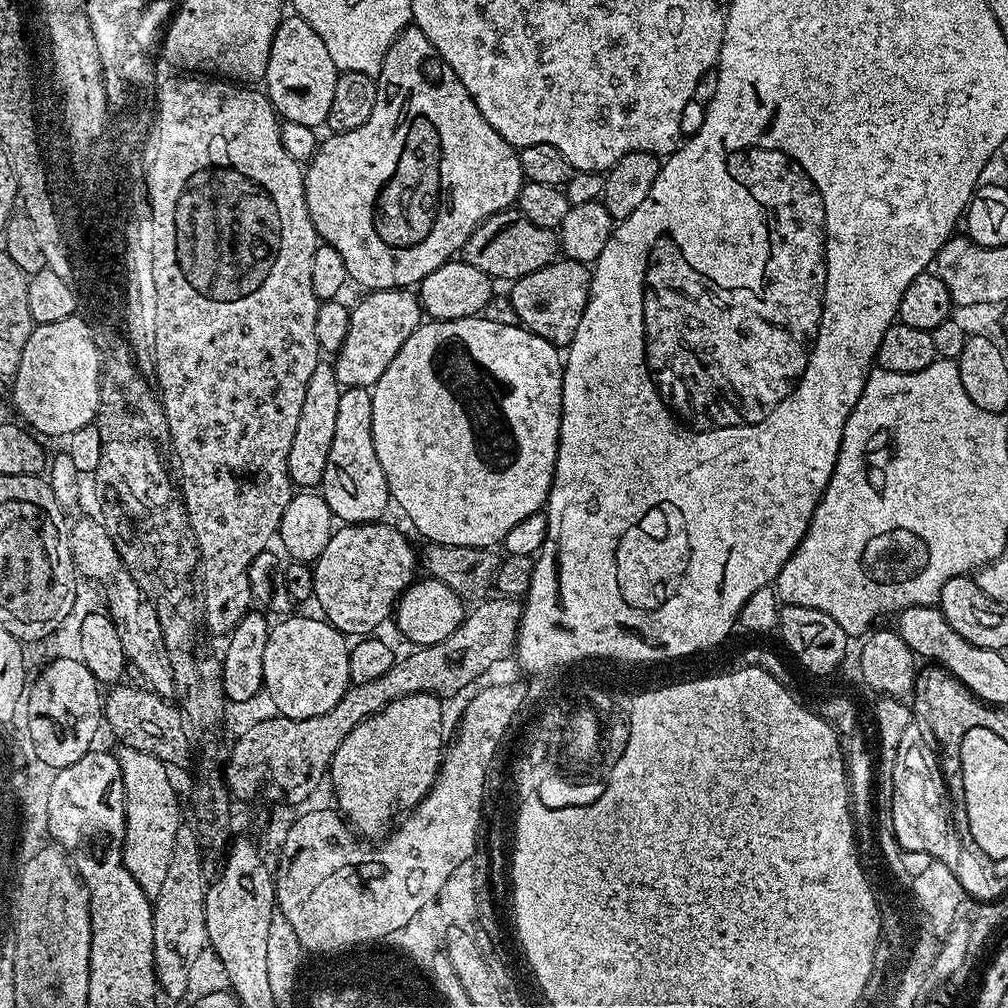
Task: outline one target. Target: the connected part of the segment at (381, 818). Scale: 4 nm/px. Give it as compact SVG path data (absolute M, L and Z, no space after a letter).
M428 692L398 698L378 714L354 726L342 746L338 746L332 759L330 780L332 776L332 784L336 787L336 800L340 803L339 811L346 817L349 825L365 837L383 837L393 827L397 817L411 812L420 803L420 799L432 791L432 783L436 781L436 774L446 751L444 708L440 704L443 704L441 697L431 696Z

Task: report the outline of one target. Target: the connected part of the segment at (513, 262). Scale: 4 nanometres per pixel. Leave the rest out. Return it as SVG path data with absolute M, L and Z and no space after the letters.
M505 210L488 216L470 234L464 243L462 259L465 264L482 270L493 281L515 282L526 274L534 274L542 266L552 263L558 256L558 236L551 228L539 228L519 211Z

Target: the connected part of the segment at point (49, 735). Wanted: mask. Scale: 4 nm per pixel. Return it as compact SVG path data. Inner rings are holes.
M60 656L50 661L41 670L40 677L33 684L31 681L26 692L26 708L27 704L26 739L33 744L35 758L46 767L65 768L93 751L96 731L102 728L102 685L90 674L83 660Z

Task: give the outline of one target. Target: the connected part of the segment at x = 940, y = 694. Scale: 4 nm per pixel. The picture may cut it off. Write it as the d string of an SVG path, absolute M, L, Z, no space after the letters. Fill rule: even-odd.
M928 664L924 667L917 673L915 689L922 692L927 716L927 718L925 717L926 725L938 747L937 756L940 760L940 769L943 772L947 788L950 790L952 784L956 784L956 780L952 780L952 778L956 778L956 776L962 778L962 738L967 730L972 730L975 727L988 729L988 724L984 724L984 716L988 716L990 706L977 700L972 692L947 669L936 664ZM924 667L926 668L924 669Z

